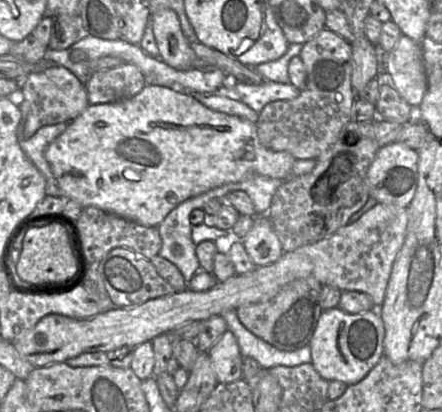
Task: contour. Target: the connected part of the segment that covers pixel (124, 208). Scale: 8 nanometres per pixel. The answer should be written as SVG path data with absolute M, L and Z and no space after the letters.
M146 84L135 96L111 103L88 104L85 110L70 121L66 129L46 148L45 157L60 187L61 197L74 200L82 207L94 206L111 214L132 220L141 225L157 227L171 210L185 200L228 183L258 174L285 180L291 176L296 158L286 151L273 151L264 147L257 134L257 125L245 118L212 110L198 101L190 92L178 92L168 87Z

